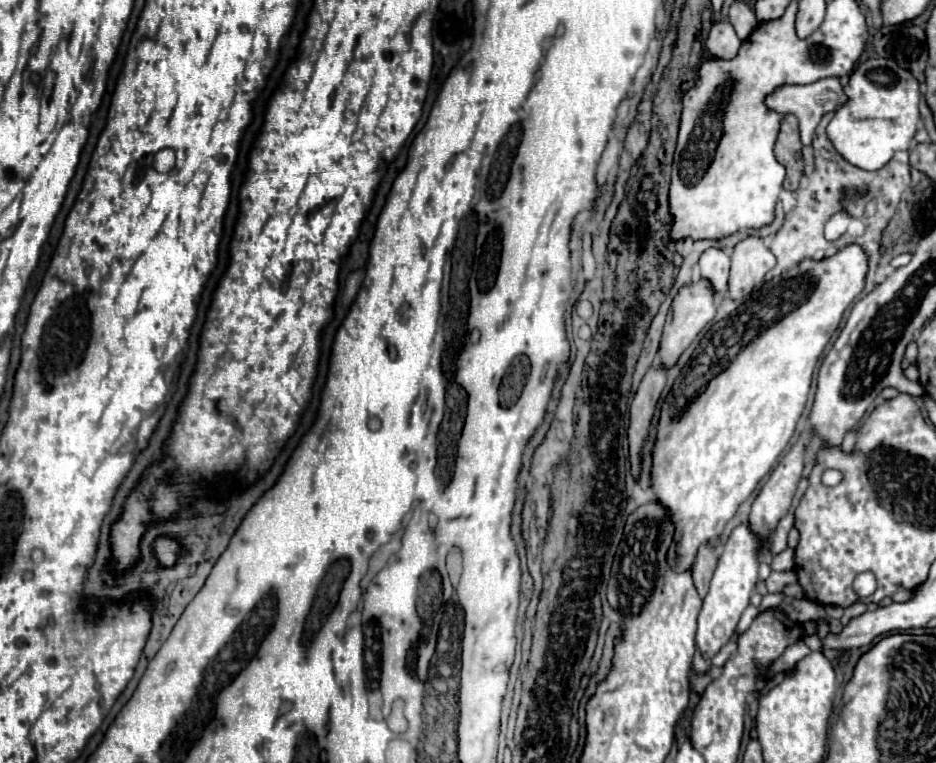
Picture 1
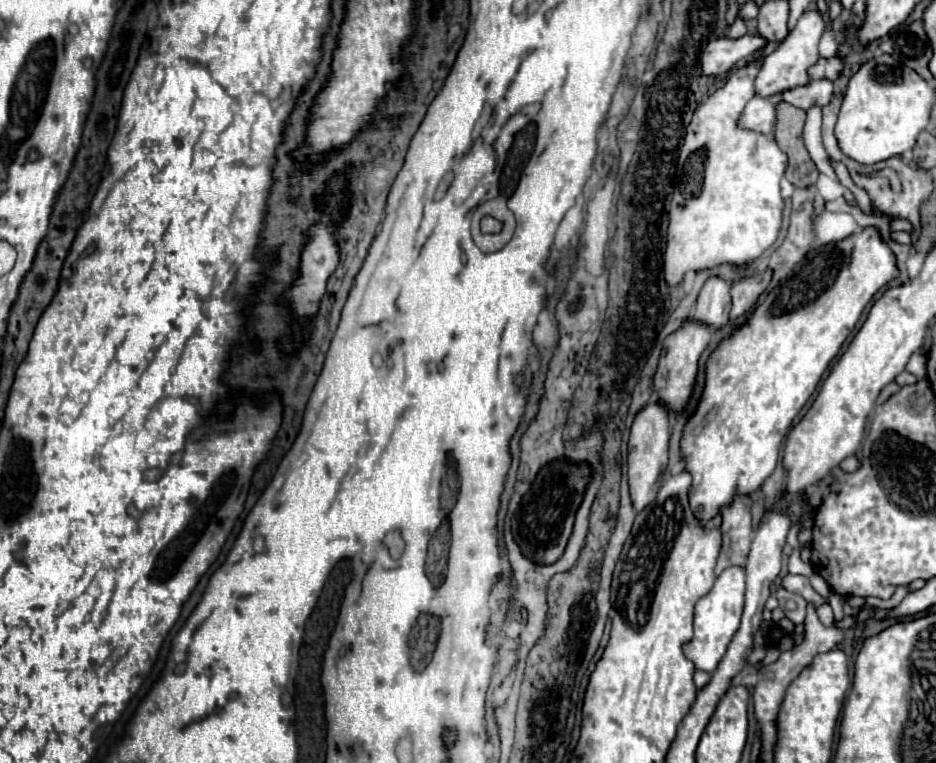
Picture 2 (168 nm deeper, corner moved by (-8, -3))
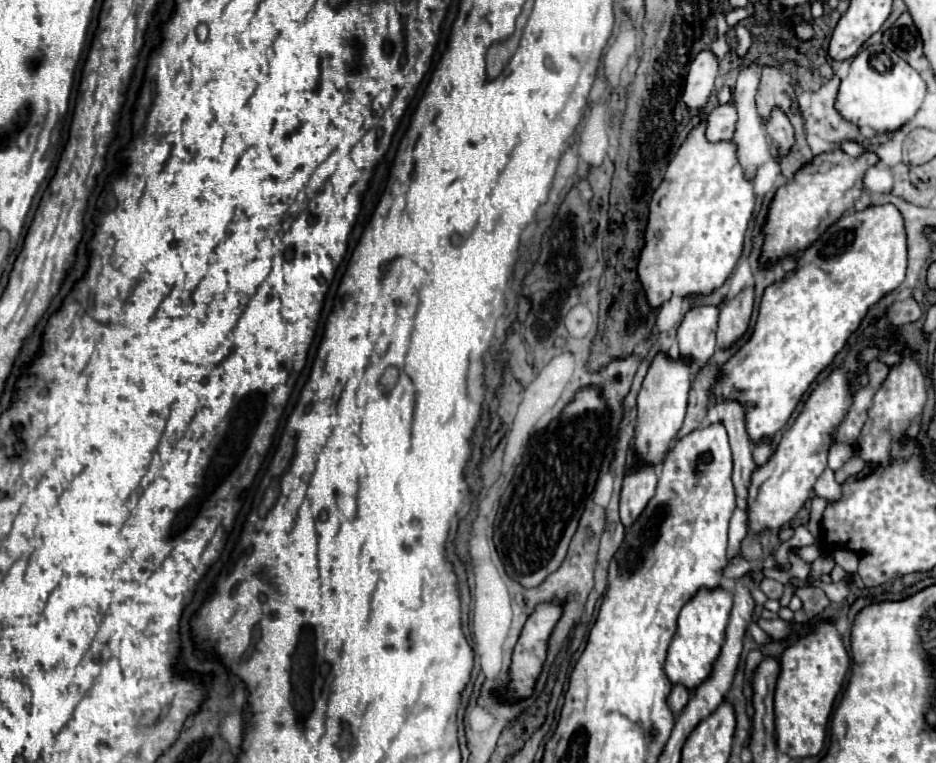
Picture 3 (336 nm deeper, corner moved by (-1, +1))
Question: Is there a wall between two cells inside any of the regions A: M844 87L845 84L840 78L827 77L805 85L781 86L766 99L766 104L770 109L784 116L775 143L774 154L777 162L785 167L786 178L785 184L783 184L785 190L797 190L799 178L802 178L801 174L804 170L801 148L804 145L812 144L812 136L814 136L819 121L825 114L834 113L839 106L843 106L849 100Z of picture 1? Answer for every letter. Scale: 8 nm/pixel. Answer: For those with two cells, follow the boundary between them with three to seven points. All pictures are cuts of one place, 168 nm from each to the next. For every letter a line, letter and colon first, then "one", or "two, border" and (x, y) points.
A: two, border (784, 117), (790, 113), (797, 119), (799, 139), (804, 144)

